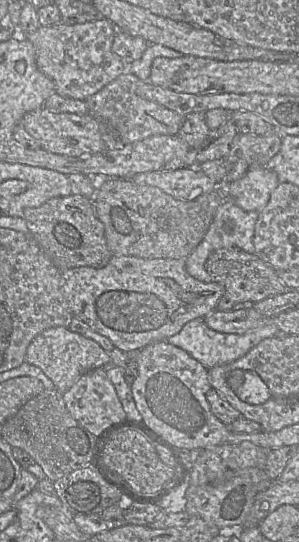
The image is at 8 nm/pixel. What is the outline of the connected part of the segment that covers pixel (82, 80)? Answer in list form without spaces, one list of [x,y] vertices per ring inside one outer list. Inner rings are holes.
[[[102,17],[80,24],[61,22],[52,26],[40,26],[25,37],[35,48],[39,70],[53,80],[56,93],[85,100],[121,74],[129,72],[129,65],[112,50],[116,33],[116,27]]]

